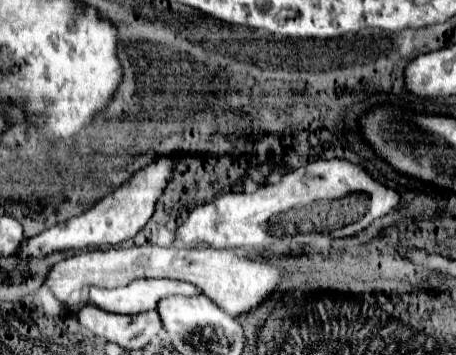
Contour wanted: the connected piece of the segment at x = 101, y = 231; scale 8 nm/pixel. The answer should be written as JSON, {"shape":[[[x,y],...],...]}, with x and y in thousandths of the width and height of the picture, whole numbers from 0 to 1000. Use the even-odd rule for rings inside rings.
{"shape":[[[349,442],[344,454],[318,465],[305,476],[270,527],[252,532],[248,544],[217,561],[208,577],[200,577],[191,594],[182,594],[169,611],[156,611],[151,623],[125,628],[112,645],[94,651],[90,662],[72,673],[55,673],[42,718],[46,724],[94,724],[116,707],[143,707],[143,701],[182,701],[182,696],[235,696],[235,690],[261,690],[265,679],[279,679],[296,668],[322,623],[340,600],[344,561],[357,549],[366,515],[379,504],[379,476],[397,442]]]}

